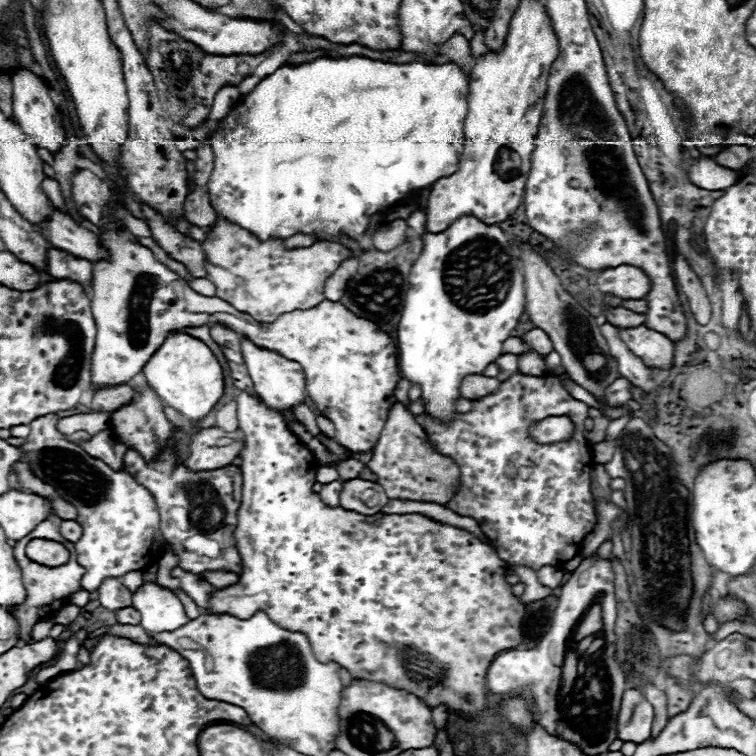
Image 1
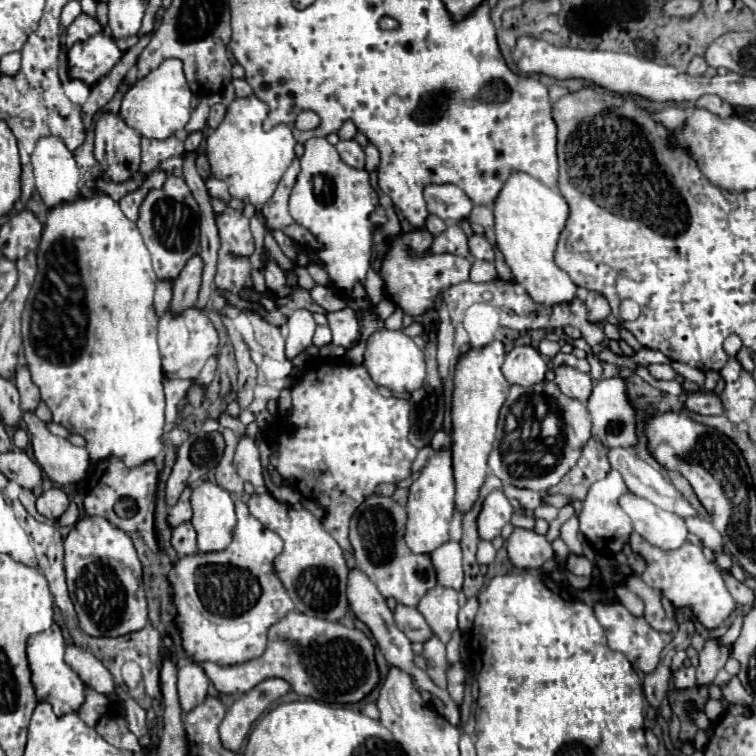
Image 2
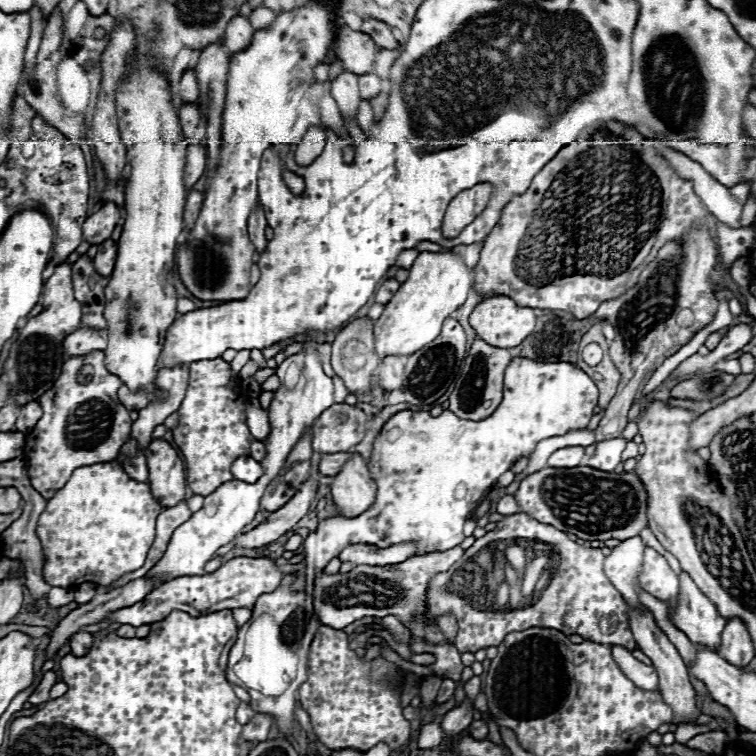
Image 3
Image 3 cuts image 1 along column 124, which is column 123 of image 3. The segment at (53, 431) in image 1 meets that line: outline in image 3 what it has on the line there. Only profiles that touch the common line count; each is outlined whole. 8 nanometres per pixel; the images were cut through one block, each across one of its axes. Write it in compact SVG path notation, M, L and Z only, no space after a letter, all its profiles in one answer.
M106 462L102 466L82 466L72 472L70 480L54 498L48 500L46 510L38 520L38 536L42 540L42 550L46 556L44 578L50 586L60 588L78 588L84 582L98 586L108 586L118 576L138 570L148 554L148 548L154 542L156 534L156 516L162 512L162 506L154 500L150 486L144 482L132 480L118 462Z

